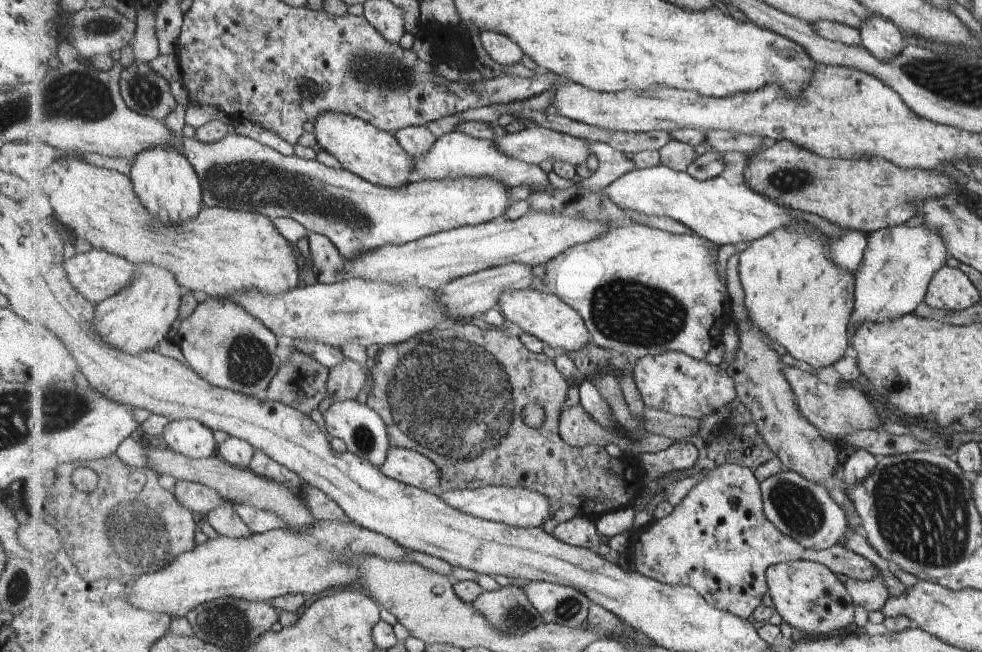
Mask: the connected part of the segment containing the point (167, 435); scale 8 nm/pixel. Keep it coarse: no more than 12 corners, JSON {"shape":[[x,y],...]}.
{"shape":[[195,419],[171,421],[162,436],[195,460],[217,454],[213,429]]}

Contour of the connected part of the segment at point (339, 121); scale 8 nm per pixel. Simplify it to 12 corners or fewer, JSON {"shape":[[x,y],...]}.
{"shape":[[325,111],[320,148],[384,187],[409,183],[414,158],[394,133]]}

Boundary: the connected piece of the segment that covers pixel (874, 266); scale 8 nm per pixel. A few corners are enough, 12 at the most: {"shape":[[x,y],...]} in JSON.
{"shape":[[933,229],[869,236],[851,341],[912,313],[948,254]]}

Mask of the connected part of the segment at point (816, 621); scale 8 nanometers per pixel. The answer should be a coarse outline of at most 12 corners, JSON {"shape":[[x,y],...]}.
{"shape":[[827,565],[766,572],[782,620],[813,636],[843,632],[854,598]]}

